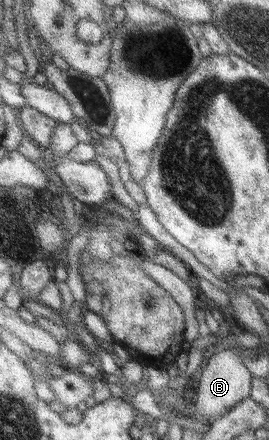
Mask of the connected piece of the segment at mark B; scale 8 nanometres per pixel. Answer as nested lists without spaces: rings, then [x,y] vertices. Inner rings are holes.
[[[238,349],[217,351],[209,362],[201,369],[197,381],[197,398],[194,403],[196,416],[214,422],[224,416],[229,409],[251,396],[253,388],[253,372],[250,372],[244,361],[245,355]]]

